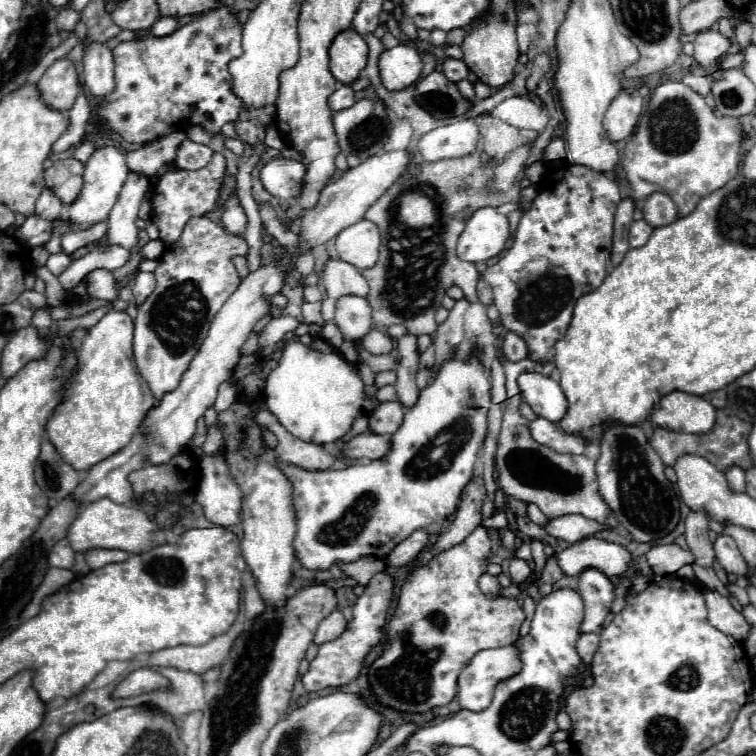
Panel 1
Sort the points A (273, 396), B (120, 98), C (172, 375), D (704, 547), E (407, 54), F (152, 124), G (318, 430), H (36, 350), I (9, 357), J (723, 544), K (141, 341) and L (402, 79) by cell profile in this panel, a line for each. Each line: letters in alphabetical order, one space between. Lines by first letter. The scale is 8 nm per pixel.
A G
B F
C K
D
E L
H I
J

